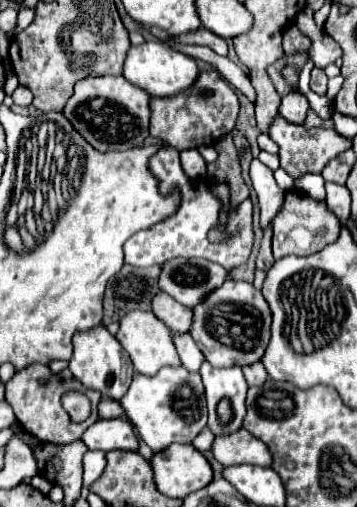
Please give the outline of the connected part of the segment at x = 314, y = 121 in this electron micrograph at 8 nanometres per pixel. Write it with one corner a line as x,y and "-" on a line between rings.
309,108
307,112
307,116
305,119
305,123
303,126
306,129
311,129
311,128
333,128
334,123
333,120
327,119
323,120
319,116
317,116
311,108

